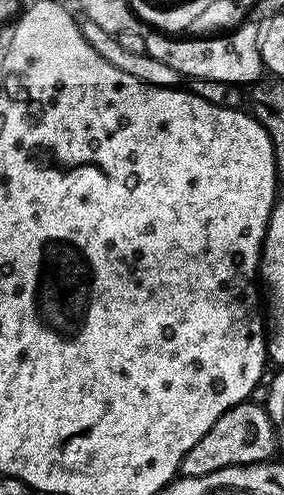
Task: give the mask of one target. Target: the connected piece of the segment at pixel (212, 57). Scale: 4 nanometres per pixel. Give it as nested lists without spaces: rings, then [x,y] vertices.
[[[240,23],[227,35],[165,35],[160,31],[144,33],[146,53],[169,67],[174,67],[181,78],[218,79],[222,83],[251,86],[261,80],[265,72],[264,60],[260,58],[260,42],[255,24]]]

